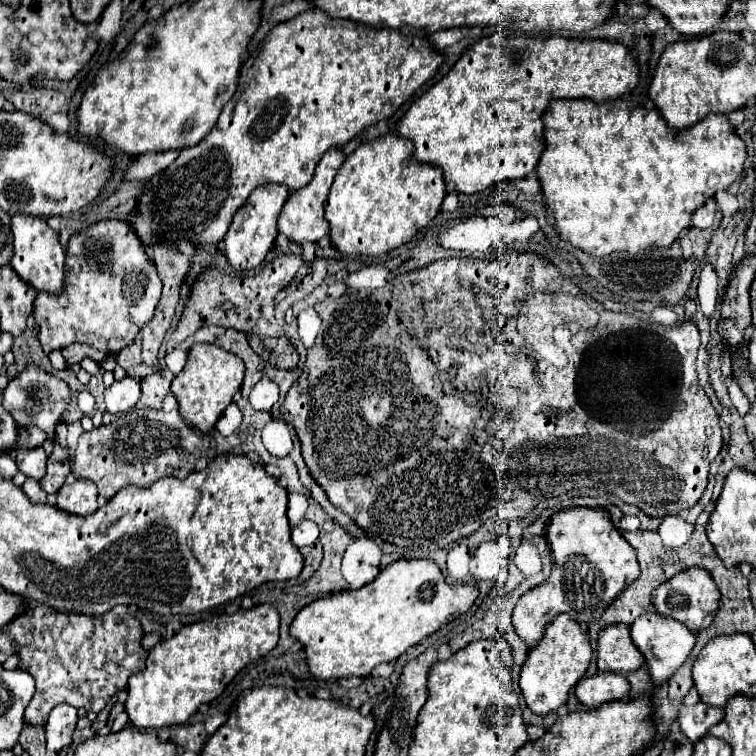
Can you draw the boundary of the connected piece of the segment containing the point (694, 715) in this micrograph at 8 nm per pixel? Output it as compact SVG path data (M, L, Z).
M705 703L697 705L681 705L679 707L679 727L681 733L691 741L699 741L707 735L707 731L723 721L723 711L717 707L707 707Z

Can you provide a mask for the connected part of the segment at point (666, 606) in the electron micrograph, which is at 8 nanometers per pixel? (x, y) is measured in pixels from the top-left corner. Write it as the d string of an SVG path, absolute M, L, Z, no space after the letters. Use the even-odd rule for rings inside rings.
M691 567L691 569L681 571L681 573L673 575L671 579L667 579L665 583L661 583L653 591L653 607L657 609L657 613L685 623L695 633L701 629L707 629L711 625L713 617L719 611L719 599L721 599L721 593L719 593L713 577L709 575L707 569L701 569L701 567Z

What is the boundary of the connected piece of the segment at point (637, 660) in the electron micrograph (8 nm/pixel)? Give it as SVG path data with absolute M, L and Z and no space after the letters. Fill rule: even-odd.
M617 623L615 627L605 627L603 631L599 631L597 665L603 673L613 671L621 675L637 671L641 665L645 665L643 653L631 641L629 627Z

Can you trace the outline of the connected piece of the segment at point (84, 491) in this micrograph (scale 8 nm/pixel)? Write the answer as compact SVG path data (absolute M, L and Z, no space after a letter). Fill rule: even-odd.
M83 479L65 483L57 495L57 507L73 515L91 515L97 511L97 491Z

